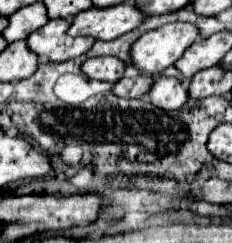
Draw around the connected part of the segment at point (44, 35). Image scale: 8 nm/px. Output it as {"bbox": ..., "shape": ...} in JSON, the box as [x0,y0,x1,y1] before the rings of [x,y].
{"bbox":[27,19,95,61],"shape":[[[51,19],[45,27],[27,37],[29,49],[39,57],[47,57],[49,61],[69,61],[93,47],[95,39],[89,37],[71,37],[67,29],[71,27],[71,19]]]}

